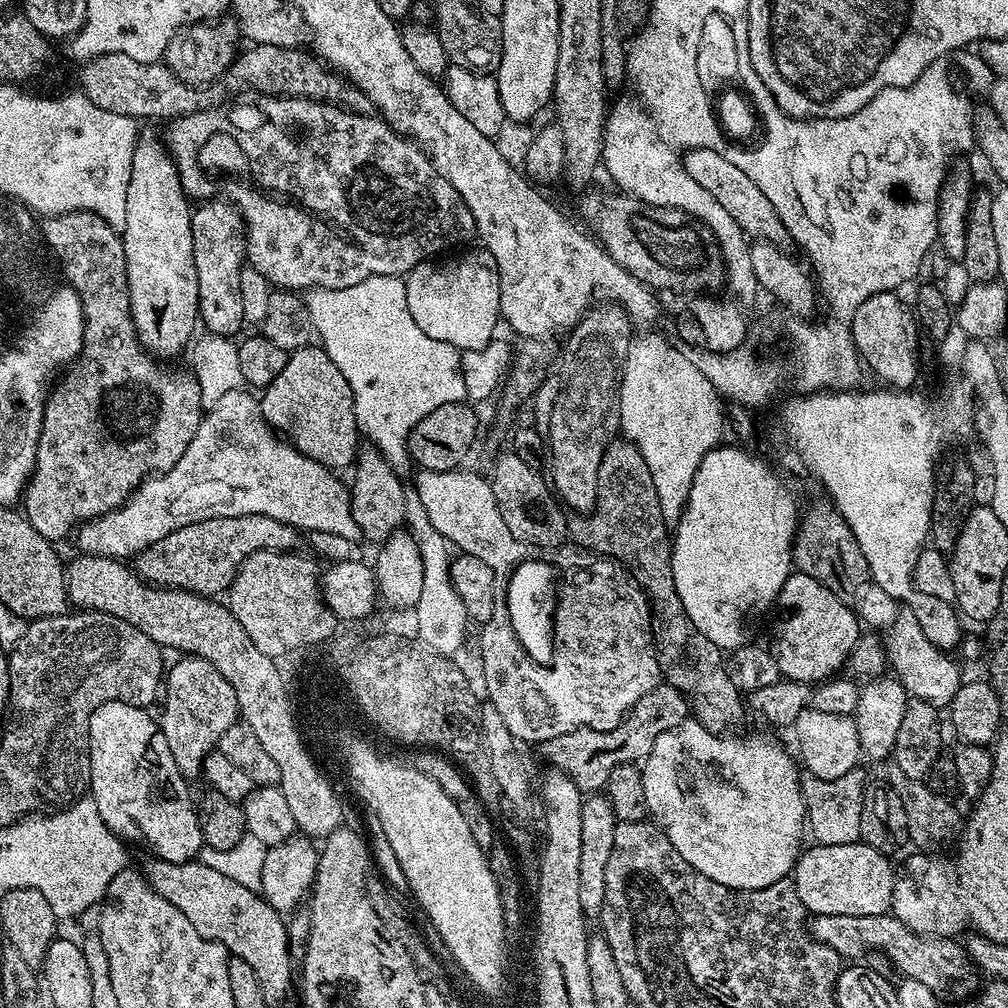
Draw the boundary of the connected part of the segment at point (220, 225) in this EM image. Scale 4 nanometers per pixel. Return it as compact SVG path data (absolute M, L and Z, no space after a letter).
M222 200L201 203L192 213L192 237L194 271L198 274L199 323L203 327L205 324L213 336L239 337L240 327L246 324L240 293L240 272L246 267L248 250L244 217L233 203Z

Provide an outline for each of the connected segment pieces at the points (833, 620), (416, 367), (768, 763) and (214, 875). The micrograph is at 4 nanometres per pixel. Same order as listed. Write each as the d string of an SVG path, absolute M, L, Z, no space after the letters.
M793 571L786 578L776 596L776 625L772 628L770 643L772 660L778 662L783 679L811 685L835 677L839 673L836 671L847 665L848 657L862 635L862 625L855 611L844 604L847 603L841 597L826 590L822 582L814 582L814 578L806 574Z
M378 276L349 288L314 288L307 293L306 303L312 326L324 353L342 370L342 378L350 382L356 400L356 423L361 433L397 473L404 474L410 465L408 436L438 406L461 403L466 397L466 382L460 373L460 352L438 338L430 338L414 322L410 306L406 306L406 286L399 276Z
M692 718L685 720L674 730L666 730L666 734L658 734L658 742L654 742L650 754L642 761L646 806L648 816L654 821L656 827L664 831L666 838L670 838L674 850L678 850L678 854L682 854L682 858L686 858L686 862L690 862L694 870L706 874L706 878L714 878L714 882L722 882L722 886L727 888L758 890L785 879L793 871L797 857L802 852L800 839L806 836L806 821L803 794L800 792L800 773L797 761L793 757L792 761L772 740L763 740L760 736L748 736L741 744L735 744L728 739L732 738L725 738L723 735L706 730Z
M152 858L148 865L143 865L142 871L148 885L162 894L170 906L178 906L202 938L226 946L231 955L254 966L254 974L258 974L266 1002L276 1006L287 994L288 983L292 980L293 953L288 943L285 917L275 912L259 891L242 886L242 882L234 882L234 878L226 878L226 874L218 874L218 870L210 870L210 866L201 864L199 859L187 860L185 864L171 864Z

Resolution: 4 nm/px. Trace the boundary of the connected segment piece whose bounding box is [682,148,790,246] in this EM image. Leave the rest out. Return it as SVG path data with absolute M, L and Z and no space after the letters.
M690 148L683 153L684 169L702 190L706 190L722 207L726 209L726 214L738 222L740 231L745 237L756 242L765 244L778 244L781 246L789 243L790 237L778 210L772 205L772 199L764 193L758 186L758 182L751 180L743 170L738 170L734 162L722 158L720 152L706 150L705 148Z

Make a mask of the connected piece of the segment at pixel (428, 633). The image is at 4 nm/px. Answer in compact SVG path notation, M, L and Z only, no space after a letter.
M412 502L406 508L406 524L416 537L416 543L420 545L420 557L422 558L422 594L418 598L414 615L416 615L416 632L419 643L423 647L433 651L437 656L455 657L456 651L464 644L468 636L470 621L466 606L462 606L462 598L458 598L458 590L454 590L450 578L450 544L430 522L426 510L419 502Z

